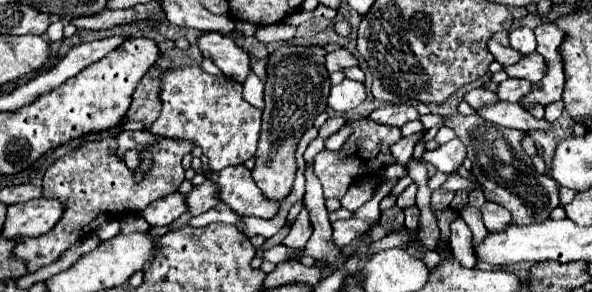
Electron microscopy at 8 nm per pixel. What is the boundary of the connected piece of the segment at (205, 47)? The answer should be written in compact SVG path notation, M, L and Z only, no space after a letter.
M205 32L199 40L199 50L203 56L213 60L213 64L231 80L243 84L251 74L251 58L243 52L231 38L219 32Z

